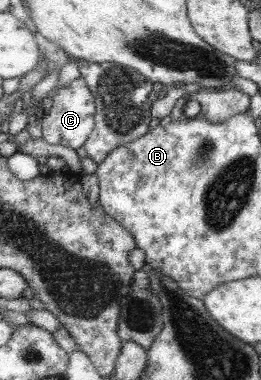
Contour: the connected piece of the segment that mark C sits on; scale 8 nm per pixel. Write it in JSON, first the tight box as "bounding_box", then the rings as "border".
{"bounding_box":[41,77,98,149],"border":[[[79,77],[69,84],[58,87],[58,92],[52,97],[52,107],[48,114],[41,119],[43,138],[51,145],[66,145],[70,149],[80,149],[86,145],[88,137],[95,129],[95,115],[98,108],[95,105],[95,96],[87,81]]]}

